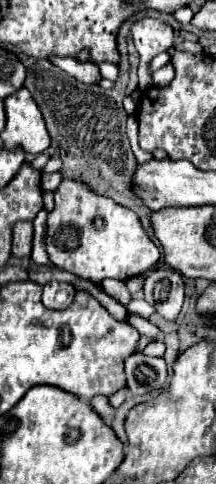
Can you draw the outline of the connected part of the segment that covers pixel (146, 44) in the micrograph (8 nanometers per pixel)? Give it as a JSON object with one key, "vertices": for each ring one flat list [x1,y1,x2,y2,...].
{"vertices":[[143,18,133,24,131,32,133,32,135,48,141,56,139,90,145,90,153,84,151,72,149,72,149,62,153,60,153,56,167,52,173,46,173,28,155,18]]}

